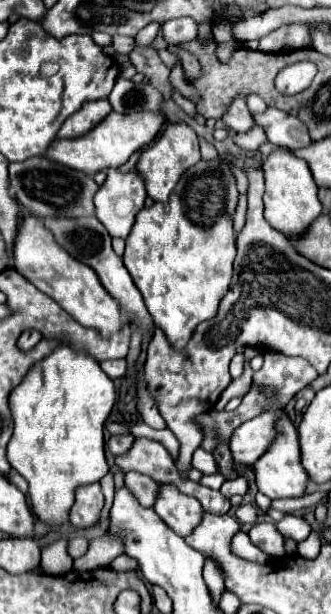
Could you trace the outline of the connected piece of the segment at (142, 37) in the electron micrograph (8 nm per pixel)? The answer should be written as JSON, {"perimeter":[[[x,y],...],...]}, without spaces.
{"perimeter":[[[152,22],[141,29],[135,36],[137,45],[142,47],[150,45],[157,36],[160,26],[158,22]]]}

